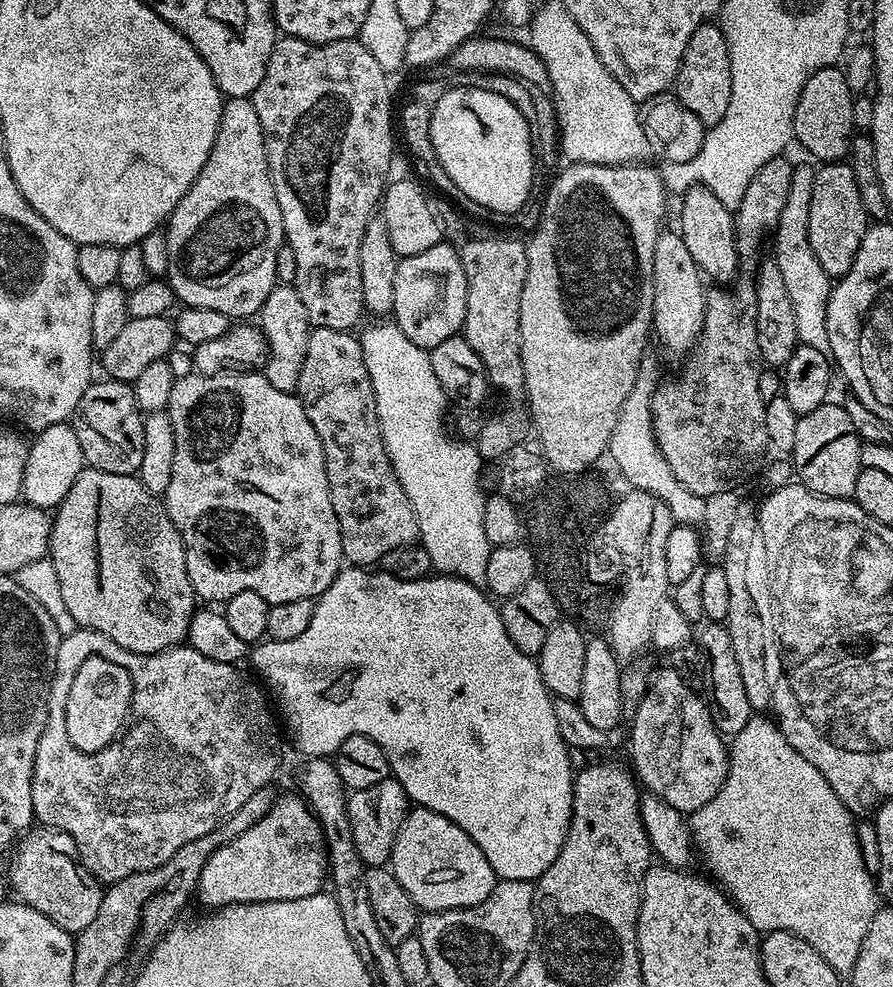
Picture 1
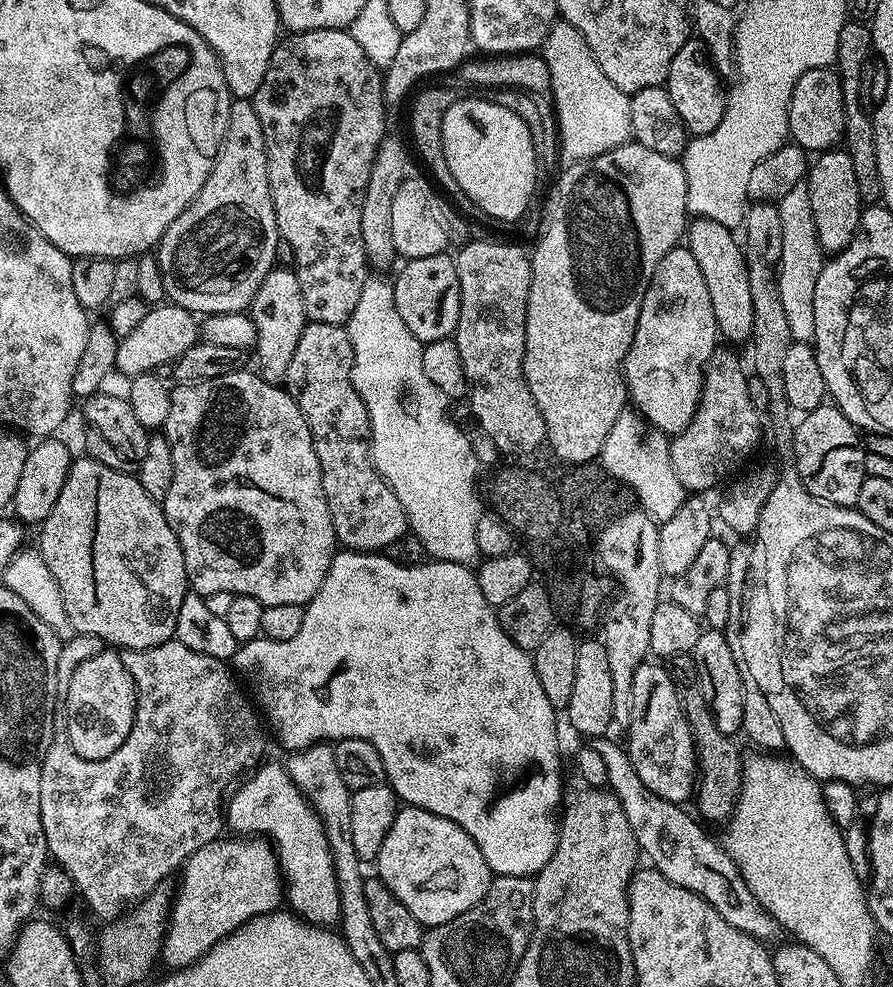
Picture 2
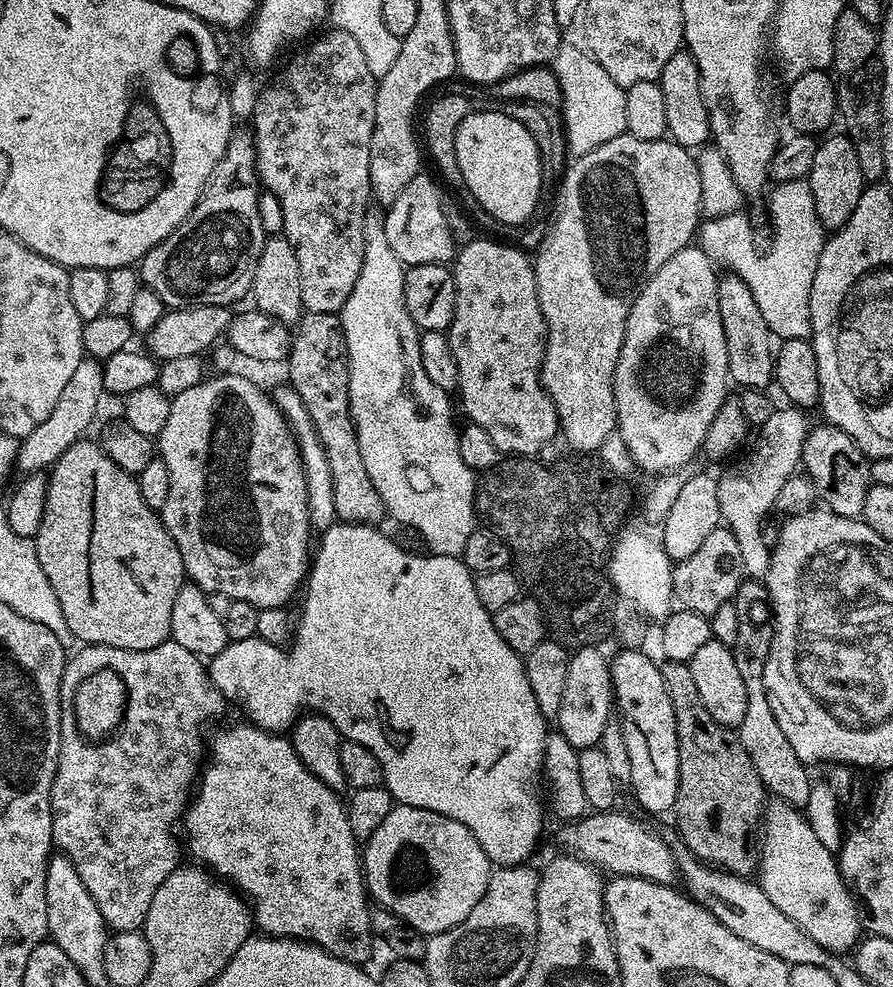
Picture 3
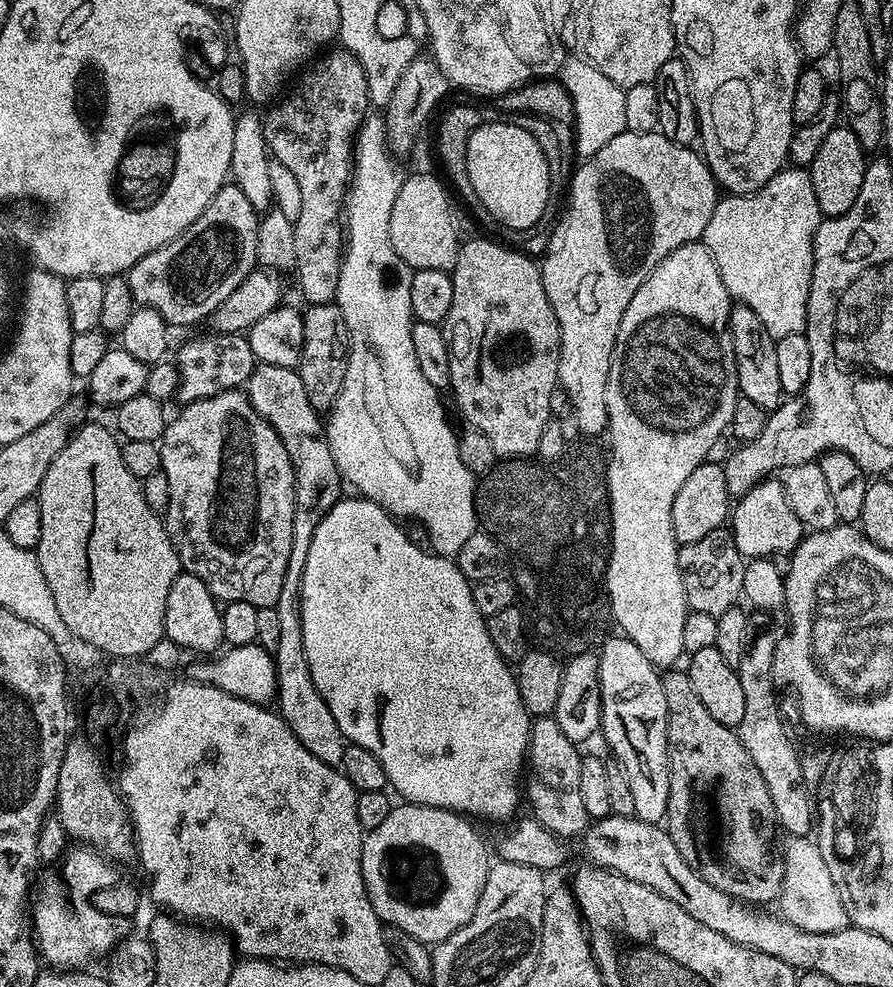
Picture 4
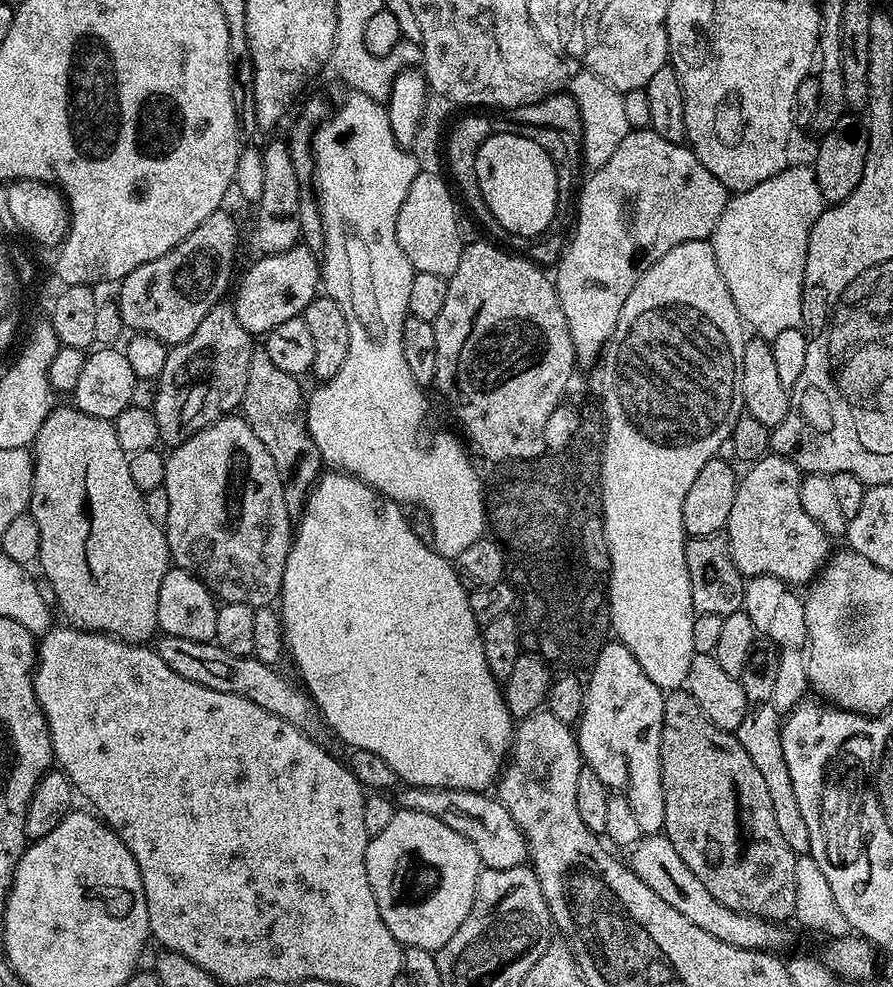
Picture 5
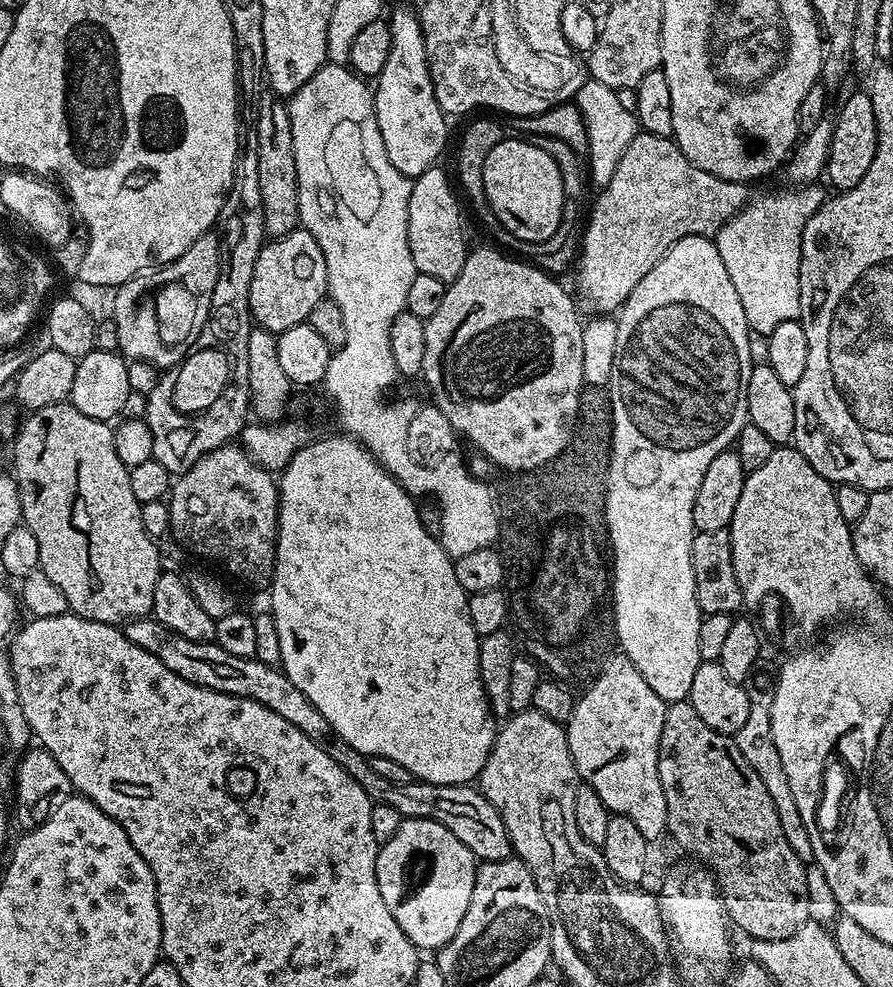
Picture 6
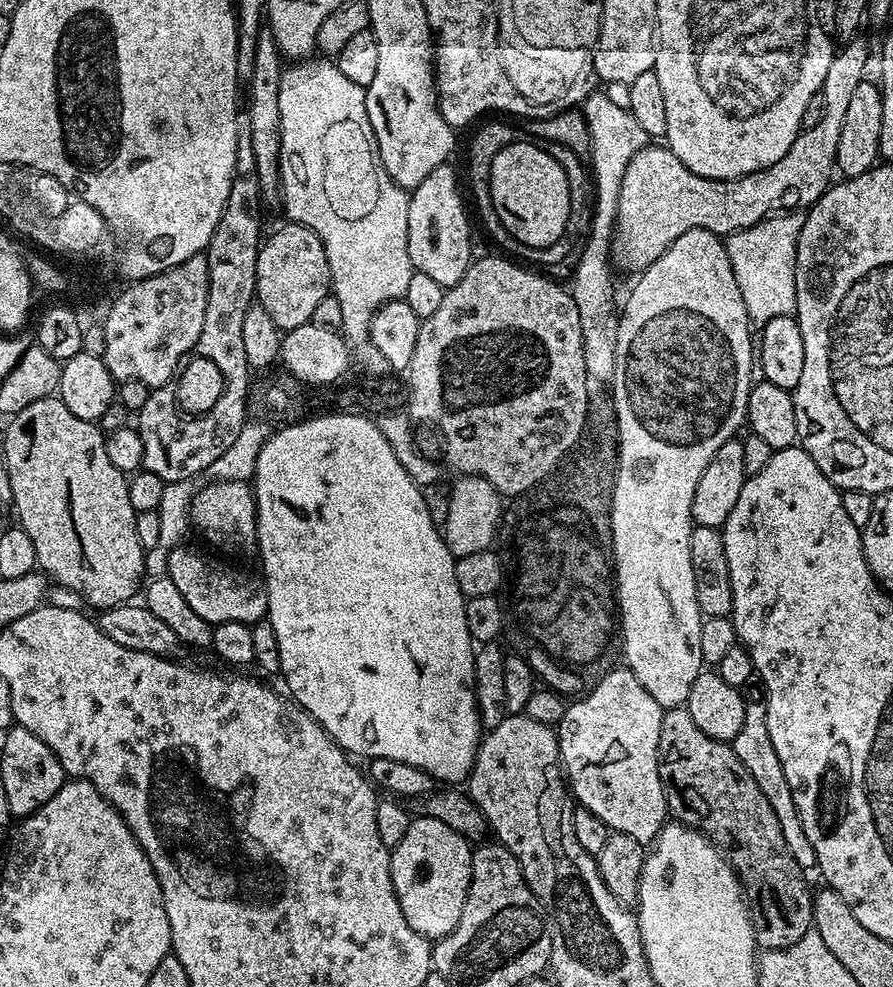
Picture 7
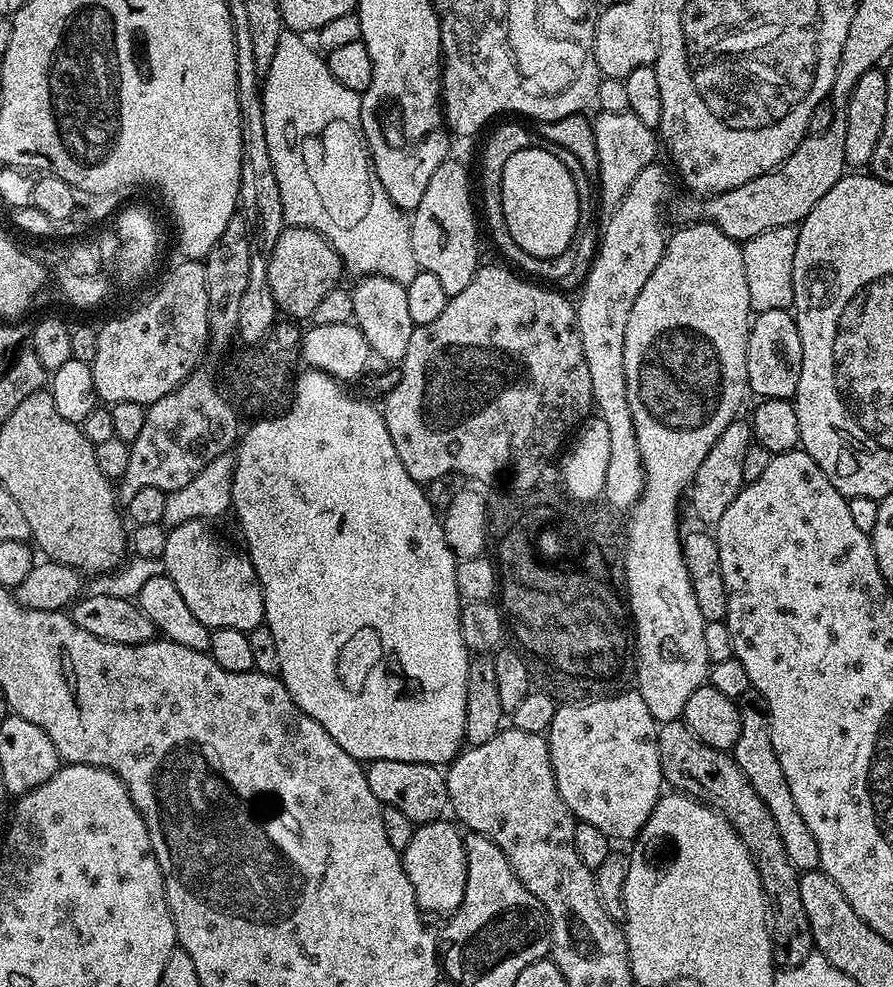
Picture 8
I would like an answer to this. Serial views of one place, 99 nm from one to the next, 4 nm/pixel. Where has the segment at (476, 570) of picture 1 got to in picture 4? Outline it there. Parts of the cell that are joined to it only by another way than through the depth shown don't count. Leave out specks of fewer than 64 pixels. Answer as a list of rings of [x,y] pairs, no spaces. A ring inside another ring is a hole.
[[[379,115],[365,119],[356,134],[354,148],[354,171],[346,197],[346,211],[342,224],[346,229],[340,273],[334,302],[342,310],[348,327],[350,347],[346,378],[342,390],[332,407],[326,412],[328,445],[334,462],[345,485],[353,484],[365,500],[373,500],[393,518],[411,518],[428,532],[431,551],[438,556],[455,558],[458,550],[478,531],[476,514],[477,477],[466,468],[459,458],[457,433],[452,433],[444,417],[441,393],[418,370],[418,358],[414,358],[412,325],[414,317],[410,306],[410,282],[414,269],[394,250],[390,242],[390,210],[394,198],[402,186],[405,173],[400,172],[397,157],[390,151],[388,132]]]

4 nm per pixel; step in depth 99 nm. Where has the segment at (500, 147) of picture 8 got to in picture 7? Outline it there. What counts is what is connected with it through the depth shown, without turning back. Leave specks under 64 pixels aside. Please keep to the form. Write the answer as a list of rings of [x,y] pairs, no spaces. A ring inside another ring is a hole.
[[[492,119],[496,120],[490,121],[489,124],[481,123],[479,125],[481,128],[473,134],[472,141],[468,144],[468,180],[472,183],[472,196],[476,199],[476,208],[480,211],[480,220],[484,223],[485,230],[505,248],[503,251],[505,253],[513,252],[513,254],[508,254],[515,257],[517,261],[527,262],[532,266],[540,266],[536,264],[560,264],[568,255],[570,255],[569,257],[573,255],[572,243],[574,243],[574,240],[571,235],[565,234],[561,240],[554,242],[549,248],[535,248],[534,246],[519,244],[509,232],[504,230],[502,222],[494,210],[492,199],[490,198],[490,166],[492,165],[492,156],[498,154],[498,150],[502,150],[507,144],[513,143],[514,135],[512,136],[511,130],[500,121],[503,119]]]

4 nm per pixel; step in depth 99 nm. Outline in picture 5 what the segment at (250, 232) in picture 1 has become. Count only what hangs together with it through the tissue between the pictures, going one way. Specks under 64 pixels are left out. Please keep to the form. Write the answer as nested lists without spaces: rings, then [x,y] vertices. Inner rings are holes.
[[[221,210],[210,214],[210,218],[206,218],[206,222],[202,222],[202,226],[194,230],[194,234],[182,238],[182,242],[174,246],[174,250],[162,254],[162,258],[154,258],[154,262],[138,266],[118,284],[118,303],[125,329],[136,334],[153,336],[169,346],[186,342],[190,334],[198,330],[202,318],[206,318],[212,307],[225,299],[224,291],[227,290],[228,283],[229,288],[233,283],[232,267],[236,264],[236,247],[239,244],[240,232],[236,229],[235,218],[227,210]]]

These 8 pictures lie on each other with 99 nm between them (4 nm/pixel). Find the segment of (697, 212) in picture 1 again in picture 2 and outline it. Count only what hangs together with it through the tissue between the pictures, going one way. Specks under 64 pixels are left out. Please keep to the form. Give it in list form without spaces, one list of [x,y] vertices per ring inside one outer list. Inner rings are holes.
[[[696,218],[686,229],[686,247],[698,261],[702,278],[706,278],[706,290],[710,293],[710,306],[714,306],[717,333],[732,344],[747,345],[752,339],[754,303],[750,296],[744,249],[737,233],[713,220]]]

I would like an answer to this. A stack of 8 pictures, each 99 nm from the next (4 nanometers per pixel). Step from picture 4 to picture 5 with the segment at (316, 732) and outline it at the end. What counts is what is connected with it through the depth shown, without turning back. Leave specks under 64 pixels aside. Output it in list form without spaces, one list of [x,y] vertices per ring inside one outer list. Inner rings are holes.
[[[263,346],[257,347],[250,358],[250,370],[246,374],[246,390],[242,401],[242,415],[249,426],[258,434],[262,446],[270,450],[270,458],[280,467],[280,477],[284,479],[284,497],[289,516],[296,518],[304,511],[304,502],[312,485],[320,479],[322,468],[319,463],[300,464],[304,455],[310,452],[312,440],[308,437],[308,417],[306,415],[306,392],[300,389],[301,381],[286,374],[266,354]]]

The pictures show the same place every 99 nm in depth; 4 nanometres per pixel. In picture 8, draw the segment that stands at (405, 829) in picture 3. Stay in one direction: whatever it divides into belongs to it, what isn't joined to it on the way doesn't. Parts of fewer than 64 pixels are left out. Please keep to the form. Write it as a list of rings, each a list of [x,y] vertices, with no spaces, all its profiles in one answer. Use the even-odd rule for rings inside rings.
[[[441,818],[419,825],[402,859],[421,913],[447,918],[462,906],[462,894],[466,890],[466,850],[461,829],[451,819]]]

